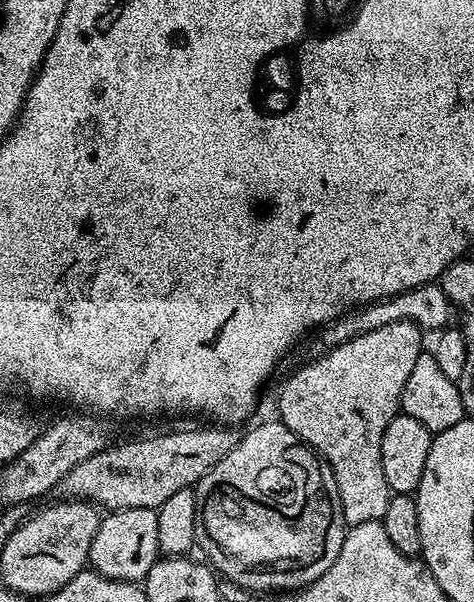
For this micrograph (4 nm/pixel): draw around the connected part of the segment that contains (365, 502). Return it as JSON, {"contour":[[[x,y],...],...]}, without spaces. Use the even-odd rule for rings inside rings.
{"contour":[[[409,321],[381,325],[381,329],[366,331],[341,345],[324,350],[320,359],[297,368],[279,391],[278,418],[331,467],[347,527],[356,527],[365,521],[381,521],[385,517],[385,509],[389,509],[393,492],[381,469],[381,437],[389,421],[400,414],[401,389],[405,389],[405,381],[417,357],[424,354],[423,338],[425,335],[420,327]]]}

